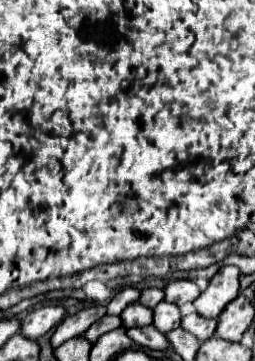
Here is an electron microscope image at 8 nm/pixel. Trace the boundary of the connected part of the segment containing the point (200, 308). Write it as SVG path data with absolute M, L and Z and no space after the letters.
M222 265L218 273L210 279L206 291L200 293L200 297L194 301L196 311L202 317L218 317L220 311L238 297L238 267L234 265Z

